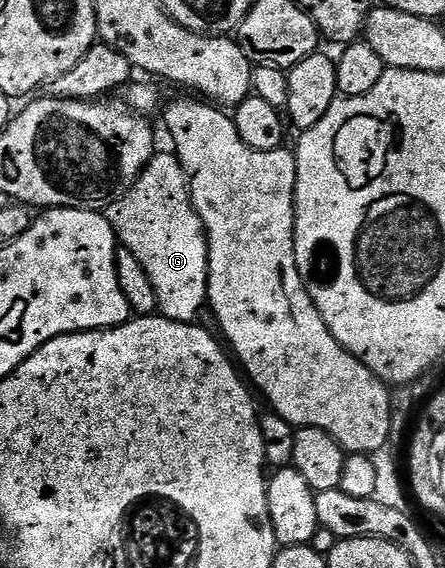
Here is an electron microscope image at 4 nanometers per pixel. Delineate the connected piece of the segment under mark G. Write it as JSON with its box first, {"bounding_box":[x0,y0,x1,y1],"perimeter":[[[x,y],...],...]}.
{"bounding_box":[105,152,208,322],"perimeter":[[[156,152],[150,163],[143,168],[143,174],[135,181],[135,186],[124,197],[107,206],[105,216],[113,227],[118,244],[124,249],[133,251],[141,267],[145,267],[145,275],[149,275],[149,283],[153,283],[153,289],[157,291],[158,312],[174,321],[194,322],[208,304],[207,229],[195,210],[194,202],[191,201],[190,180],[174,152]]]}

